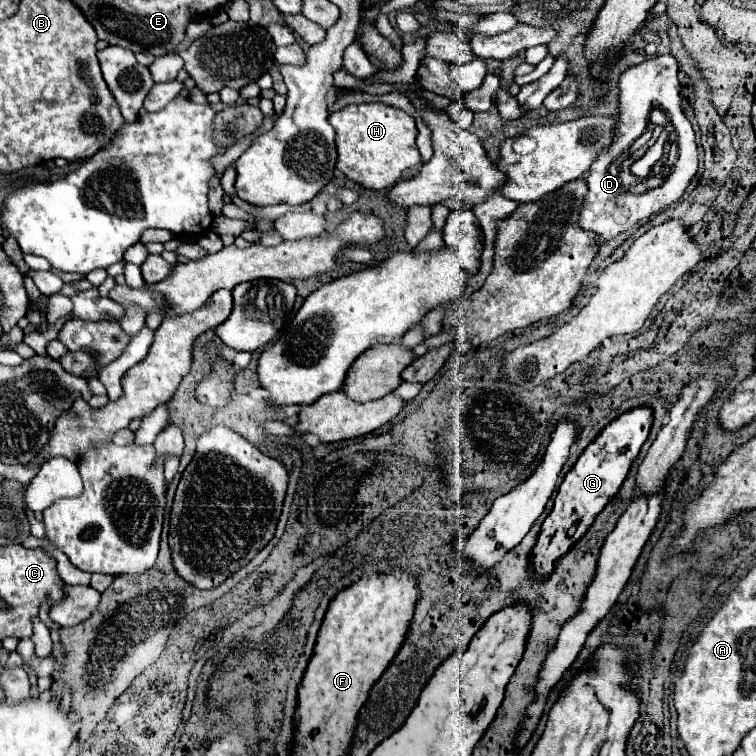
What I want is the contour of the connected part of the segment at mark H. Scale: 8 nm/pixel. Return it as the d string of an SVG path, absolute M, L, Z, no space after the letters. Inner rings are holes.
M380 102L370 104L350 104L328 116L328 122L336 130L338 162L336 168L346 174L346 178L372 190L390 190L404 170L420 162L420 152L416 148L418 128L412 116L400 108L392 108Z

